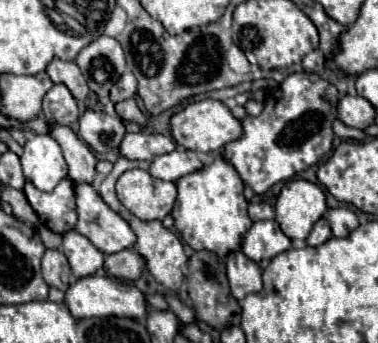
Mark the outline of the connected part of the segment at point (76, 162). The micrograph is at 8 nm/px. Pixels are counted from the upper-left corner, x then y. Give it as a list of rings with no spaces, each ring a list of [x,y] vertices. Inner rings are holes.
[[[52,125],[50,135],[60,143],[64,151],[64,159],[68,163],[68,177],[80,185],[80,183],[94,183],[96,177],[96,157],[92,149],[78,139],[78,135],[70,127]]]

